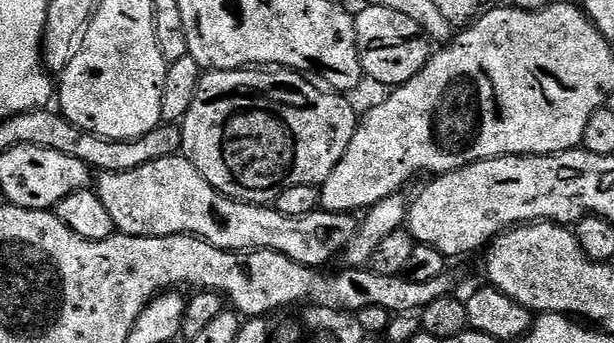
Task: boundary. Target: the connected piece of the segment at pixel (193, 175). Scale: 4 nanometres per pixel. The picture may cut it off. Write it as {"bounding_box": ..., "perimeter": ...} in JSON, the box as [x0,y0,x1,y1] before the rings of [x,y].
{"bounding_box":[96,154,356,269],"perimeter":[[[181,154],[169,155],[160,161],[140,165],[140,169],[128,169],[126,173],[101,172],[96,179],[96,190],[104,209],[114,222],[114,230],[120,235],[132,237],[168,237],[169,235],[195,235],[197,239],[208,241],[212,246],[225,251],[255,251],[272,249],[319,269],[325,268],[329,259],[339,258],[340,252],[349,243],[356,230],[356,219],[353,214],[340,211],[316,210],[304,217],[284,217],[273,206],[261,203],[241,203],[239,199],[230,199],[221,195]]]}

